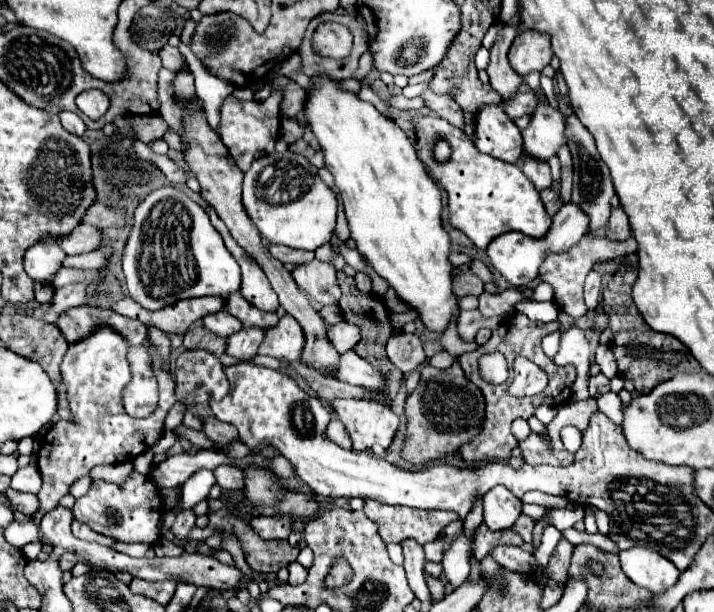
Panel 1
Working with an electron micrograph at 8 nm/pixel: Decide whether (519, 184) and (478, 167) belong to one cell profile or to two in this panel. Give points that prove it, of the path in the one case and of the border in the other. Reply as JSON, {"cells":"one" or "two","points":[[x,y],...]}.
{"cells":"one","points":[[499,177]]}

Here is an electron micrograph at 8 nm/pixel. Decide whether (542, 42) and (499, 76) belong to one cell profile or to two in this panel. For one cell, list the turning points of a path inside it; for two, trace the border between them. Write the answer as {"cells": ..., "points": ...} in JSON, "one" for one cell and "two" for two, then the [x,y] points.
{"cells":"two","points":[[518,34],[510,48],[508,58],[512,68],[522,77]]}

